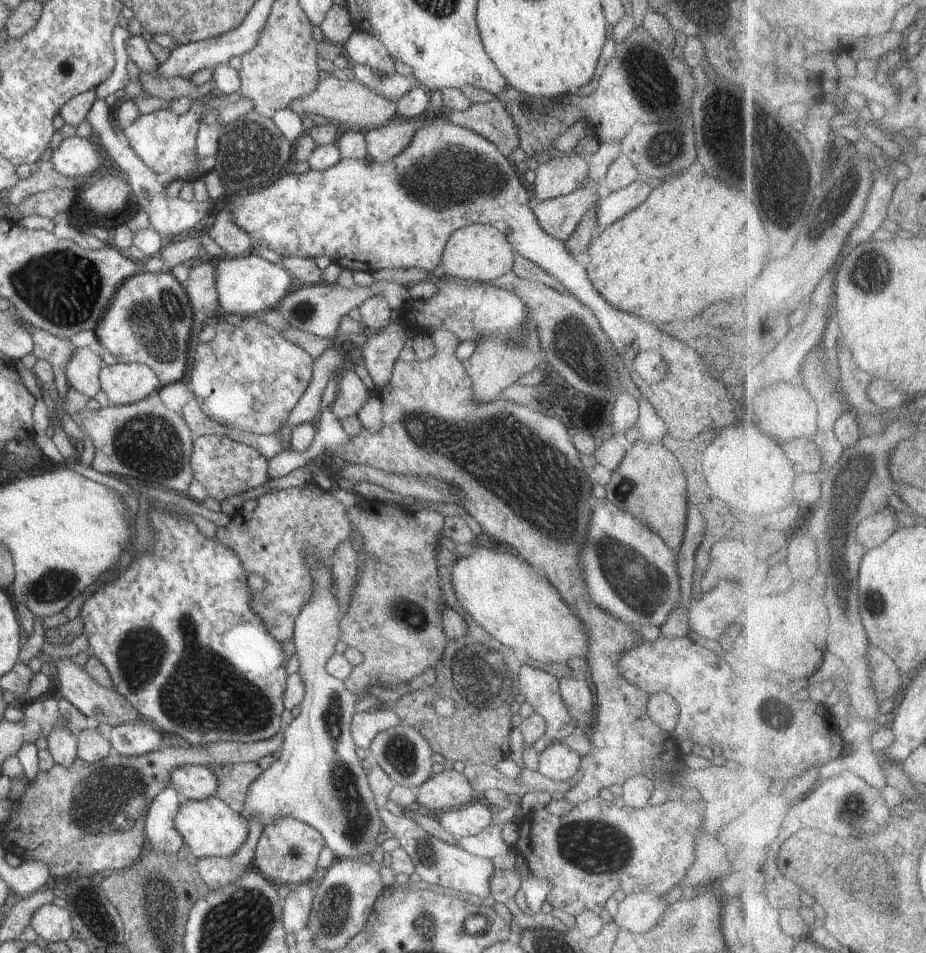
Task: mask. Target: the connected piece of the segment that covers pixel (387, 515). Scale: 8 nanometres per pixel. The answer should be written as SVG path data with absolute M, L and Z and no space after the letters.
M364 500L361 504L347 508L351 530L362 536L364 554L358 557L359 568L356 587L351 596L349 609L340 619L340 641L347 647L361 652L364 660L343 682L352 694L363 694L375 685L409 683L424 670L440 664L449 639L442 628L444 594L438 584L436 548L438 538L444 529L445 517L440 512L423 509L415 511L410 507Z

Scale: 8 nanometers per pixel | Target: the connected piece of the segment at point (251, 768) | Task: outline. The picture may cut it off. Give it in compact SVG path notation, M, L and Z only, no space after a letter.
M273 756L255 762L215 766L212 772L218 780L215 797L220 798L232 811L242 812L250 784L275 762Z

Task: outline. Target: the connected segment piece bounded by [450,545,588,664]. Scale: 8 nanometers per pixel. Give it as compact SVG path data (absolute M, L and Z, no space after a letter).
M475 545L472 556L456 560L450 578L460 606L472 616L478 626L501 645L509 646L516 652L524 650L529 659L540 663L566 664L570 658L585 658L588 654L588 636L584 624L578 620L574 610L560 598L557 589L539 570L525 561L520 561L510 552Z

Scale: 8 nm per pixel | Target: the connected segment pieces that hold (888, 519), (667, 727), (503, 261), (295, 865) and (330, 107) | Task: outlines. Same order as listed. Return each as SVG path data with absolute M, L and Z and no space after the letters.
M888 508L872 518L861 521L857 531L858 542L862 542L870 550L870 548L876 548L876 546L884 544L886 540L890 540L898 530L900 530L898 516L894 514L892 508Z
M667 693L652 695L647 703L648 717L659 727L661 733L672 734L679 724L680 706Z
M476 223L460 228L450 236L442 254L441 264L445 274L460 280L482 283L497 280L512 272L515 256L513 247L500 230L491 225Z
M282 816L272 824L263 826L263 832L256 846L252 867L276 886L302 884L315 878L320 852L325 847L324 838L312 826L292 818Z
M331 75L329 78L320 80L318 88L308 98L294 100L289 108L294 110L301 118L307 118L306 114L314 114L314 116L323 116L340 128L351 127L366 130L382 127L395 121L397 119L398 101L390 102L388 98L370 90L366 84L362 84L358 80L344 81Z

